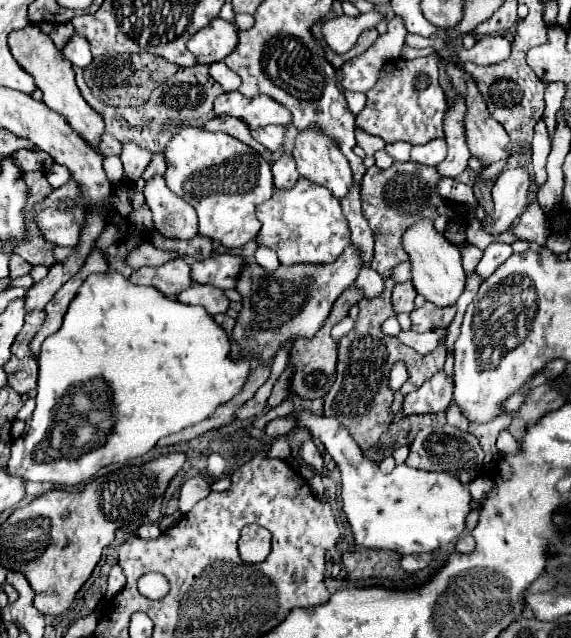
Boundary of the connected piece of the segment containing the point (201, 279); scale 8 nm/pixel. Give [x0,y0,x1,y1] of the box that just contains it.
[192,255,244,289]

